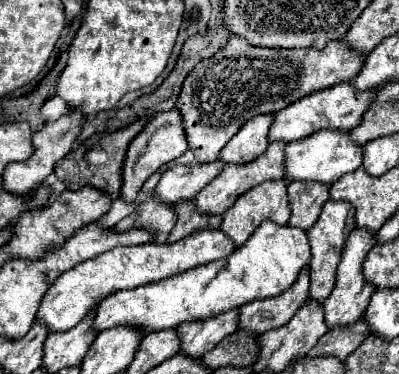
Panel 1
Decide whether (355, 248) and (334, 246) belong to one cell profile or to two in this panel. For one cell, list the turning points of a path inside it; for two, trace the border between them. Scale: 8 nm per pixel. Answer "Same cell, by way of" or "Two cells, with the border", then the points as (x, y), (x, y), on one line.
Two cells, with the border (322, 305), (330, 297), (336, 285), (338, 266), (342, 261), (344, 246), (348, 241), (348, 236), (351, 236), (352, 230), (357, 227)

